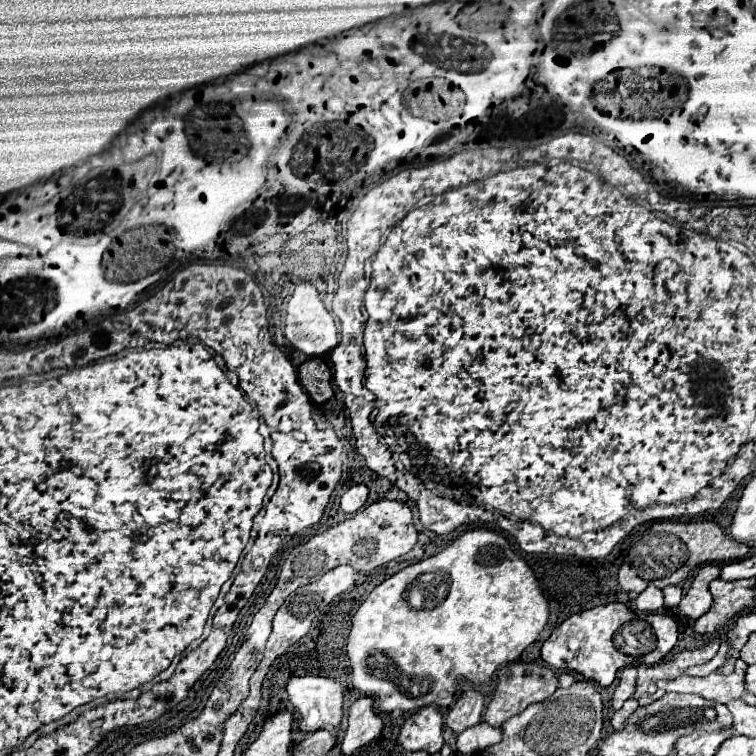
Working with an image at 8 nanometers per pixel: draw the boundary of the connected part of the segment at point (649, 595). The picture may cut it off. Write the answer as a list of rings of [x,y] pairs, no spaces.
[[[648,585],[638,597],[636,597],[636,611],[640,615],[644,613],[652,613],[652,611],[660,611],[664,605],[662,601],[662,591],[656,589],[654,585]]]

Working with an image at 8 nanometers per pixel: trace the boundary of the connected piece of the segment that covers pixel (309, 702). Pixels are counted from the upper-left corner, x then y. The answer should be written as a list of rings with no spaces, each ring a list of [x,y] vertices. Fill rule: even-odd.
[[[292,677],[286,683],[288,701],[302,709],[308,731],[338,727],[342,721],[342,685],[328,677]]]

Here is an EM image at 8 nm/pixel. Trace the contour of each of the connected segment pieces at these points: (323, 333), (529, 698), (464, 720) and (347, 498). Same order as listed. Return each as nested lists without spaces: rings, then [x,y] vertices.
[[[298,285],[294,289],[294,295],[288,301],[288,309],[286,309],[286,325],[284,325],[284,335],[288,341],[292,341],[292,345],[306,353],[308,357],[316,357],[322,355],[330,349],[334,349],[340,343],[338,337],[338,329],[336,329],[336,321],[332,317],[332,313],[326,309],[326,305],[322,303],[322,299],[318,297],[318,291],[310,285]]]
[[[522,663],[522,667],[524,667],[524,669],[522,669],[522,673],[518,675],[520,679],[508,679],[508,665],[504,665],[504,667],[498,669],[498,683],[496,683],[492,701],[488,703],[486,713],[484,713],[484,721],[486,721],[488,725],[500,727],[500,725],[502,725],[504,721],[508,721],[510,717],[522,713],[530,703],[538,703],[538,701],[548,699],[558,688],[559,678],[548,666],[524,665],[524,663]]]
[[[462,683],[462,693],[452,705],[446,717],[446,725],[452,731],[462,733],[466,727],[472,727],[482,721],[482,709],[484,709],[484,695],[470,683]]]
[[[352,485],[342,497],[340,497],[340,509],[348,515],[356,513],[358,509],[364,507],[368,499],[368,487],[366,485]]]

